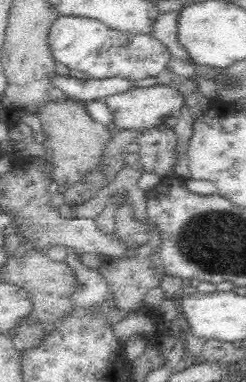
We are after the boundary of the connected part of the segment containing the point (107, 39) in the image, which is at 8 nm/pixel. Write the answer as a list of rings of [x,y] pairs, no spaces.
[[[59,16],[51,26],[49,45],[55,60],[92,79],[119,77],[135,81],[151,78],[161,75],[171,58],[169,50],[153,36],[121,34],[87,17]]]

